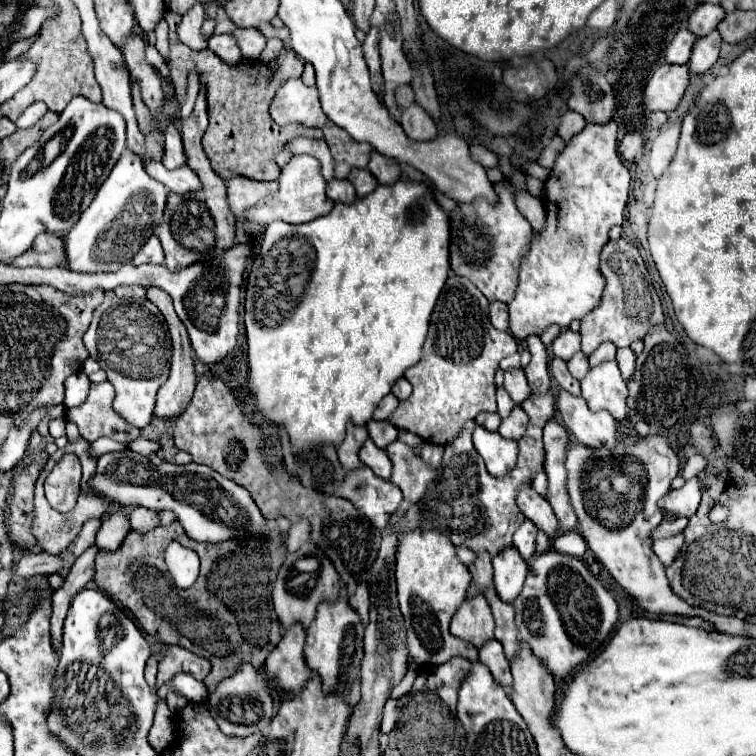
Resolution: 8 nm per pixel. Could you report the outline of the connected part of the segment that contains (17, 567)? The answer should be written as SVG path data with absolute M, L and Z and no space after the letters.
M26 551L12 567L14 575L18 577L32 577L32 575L46 575L46 573L54 573L60 571L64 567L60 557L52 557L48 553L32 553Z

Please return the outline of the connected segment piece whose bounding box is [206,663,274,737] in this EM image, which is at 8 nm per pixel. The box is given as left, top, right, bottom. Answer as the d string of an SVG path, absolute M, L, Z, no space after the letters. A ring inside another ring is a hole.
M244 663L242 669L236 671L232 677L222 679L218 683L216 691L210 693L206 701L208 701L208 707L212 707L212 717L216 719L220 731L224 731L226 735L240 735L240 737L264 731L264 727L270 723L270 721L264 721L264 719L270 719L272 707L274 707L274 699L270 695L268 681L264 677L264 673L256 667L252 667L250 663ZM230 697L242 697L242 699L248 697L252 701L260 701L264 705L264 717L254 725L234 723L228 717Z

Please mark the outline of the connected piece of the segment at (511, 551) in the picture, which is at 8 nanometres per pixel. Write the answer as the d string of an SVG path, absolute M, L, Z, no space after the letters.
M506 547L498 555L492 557L494 561L494 587L502 601L514 601L520 593L528 565L522 559L522 555L516 551L516 547Z

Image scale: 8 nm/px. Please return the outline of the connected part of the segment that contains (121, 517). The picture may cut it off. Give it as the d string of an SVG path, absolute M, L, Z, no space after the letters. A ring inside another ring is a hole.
M112 513L102 521L102 527L100 527L98 537L96 537L96 547L100 551L114 553L120 549L128 531L130 531L128 517L124 513Z

